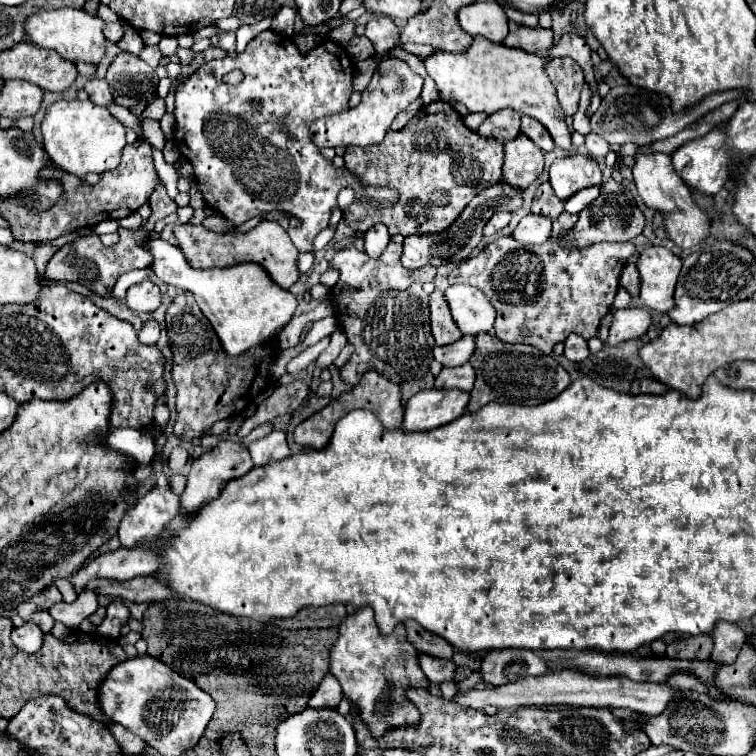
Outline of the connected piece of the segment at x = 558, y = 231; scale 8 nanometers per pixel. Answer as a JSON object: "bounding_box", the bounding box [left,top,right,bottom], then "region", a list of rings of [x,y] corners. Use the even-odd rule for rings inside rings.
{"bounding_box":[553,212,577,240],"region":[[[563,212],[559,218],[553,220],[553,230],[555,230],[555,238],[559,240],[559,236],[567,234],[577,222],[577,214],[569,214],[569,212]]]}

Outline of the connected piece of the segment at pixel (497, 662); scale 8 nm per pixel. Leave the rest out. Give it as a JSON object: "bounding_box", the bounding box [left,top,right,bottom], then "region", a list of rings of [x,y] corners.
{"bounding_box":[481,648,547,686],"region":[[[501,648],[491,650],[481,660],[481,674],[487,684],[501,686],[523,676],[545,674],[547,664],[531,650],[525,648]]]}

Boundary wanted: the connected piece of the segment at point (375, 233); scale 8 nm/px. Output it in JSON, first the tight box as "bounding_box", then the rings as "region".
{"bounding_box":[363,224,389,258],"region":[[[373,224],[373,226],[365,232],[363,240],[365,240],[365,252],[367,252],[369,256],[373,256],[373,258],[381,256],[381,252],[383,252],[385,246],[389,244],[387,226],[385,226],[385,224]]]}

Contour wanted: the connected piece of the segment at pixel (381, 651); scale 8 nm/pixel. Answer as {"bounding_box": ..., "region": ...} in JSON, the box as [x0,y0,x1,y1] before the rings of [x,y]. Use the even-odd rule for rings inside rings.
{"bounding_box":[329,608,429,736],"region":[[[359,608],[353,616],[347,616],[339,626],[339,638],[331,648],[329,672],[343,686],[343,694],[351,706],[359,712],[373,736],[381,736],[387,728],[399,728],[403,724],[419,724],[419,710],[405,694],[407,688],[429,688],[429,680],[419,668],[419,652],[407,642],[405,626],[399,624],[389,636],[379,636],[379,628],[373,620],[371,608]]]}

